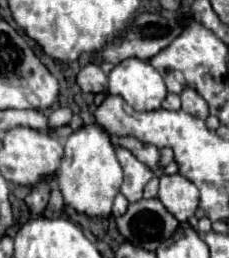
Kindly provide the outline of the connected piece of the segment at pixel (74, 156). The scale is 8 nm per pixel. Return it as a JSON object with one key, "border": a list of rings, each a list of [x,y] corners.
{"border":[[[97,123],[83,125],[65,139],[65,155],[55,173],[55,181],[65,197],[65,203],[87,217],[107,219],[119,187],[123,183],[123,169],[117,161],[111,135]]]}

